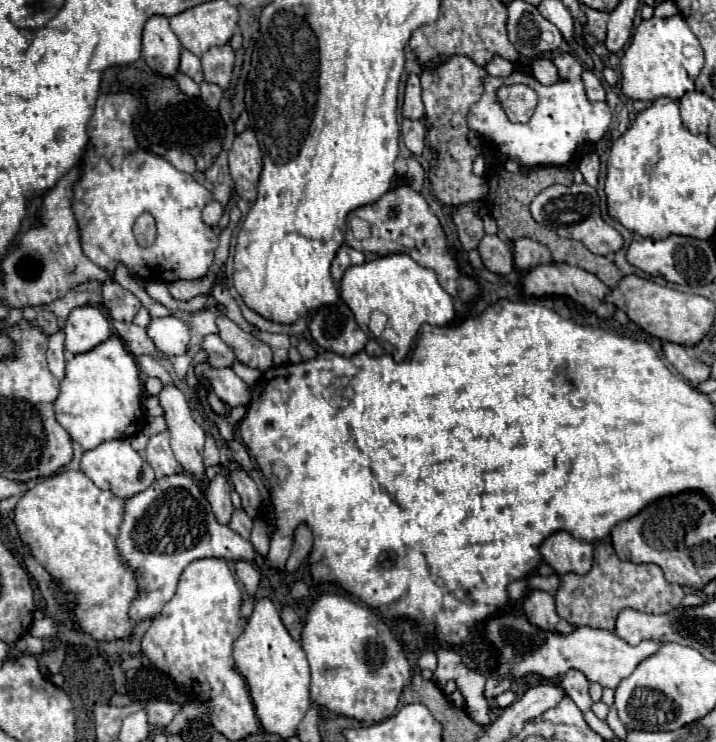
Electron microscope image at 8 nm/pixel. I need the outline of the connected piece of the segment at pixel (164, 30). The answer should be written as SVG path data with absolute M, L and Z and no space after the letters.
M154 15L146 21L142 33L142 58L146 65L172 77L178 71L180 41L168 25L168 17Z

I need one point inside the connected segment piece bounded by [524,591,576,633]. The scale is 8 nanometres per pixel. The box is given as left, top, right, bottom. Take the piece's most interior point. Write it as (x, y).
(539, 606)

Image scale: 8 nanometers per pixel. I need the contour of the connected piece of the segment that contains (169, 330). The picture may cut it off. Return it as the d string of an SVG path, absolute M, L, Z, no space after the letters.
M174 317L152 319L152 323L148 325L148 335L154 341L154 345L166 355L186 353L188 341L190 341L188 327Z

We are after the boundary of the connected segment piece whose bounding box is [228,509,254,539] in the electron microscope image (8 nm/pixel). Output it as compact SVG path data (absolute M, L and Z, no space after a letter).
M238 509L238 511L234 511L228 527L230 527L232 531L236 531L238 535L242 535L242 537L248 539L248 537L250 537L250 531L252 531L252 523L254 523L254 521L252 521L242 509Z

